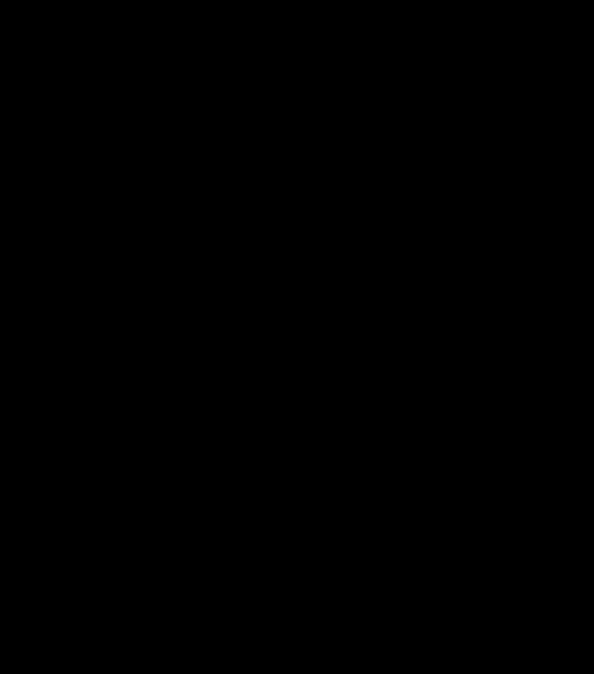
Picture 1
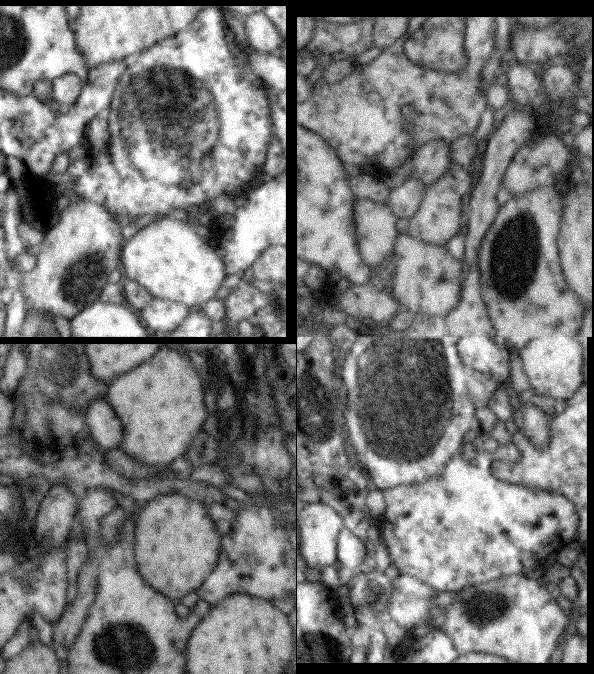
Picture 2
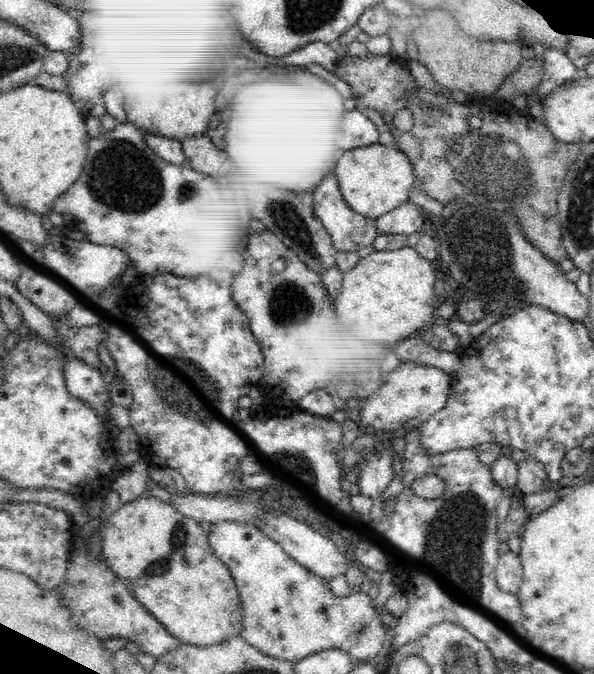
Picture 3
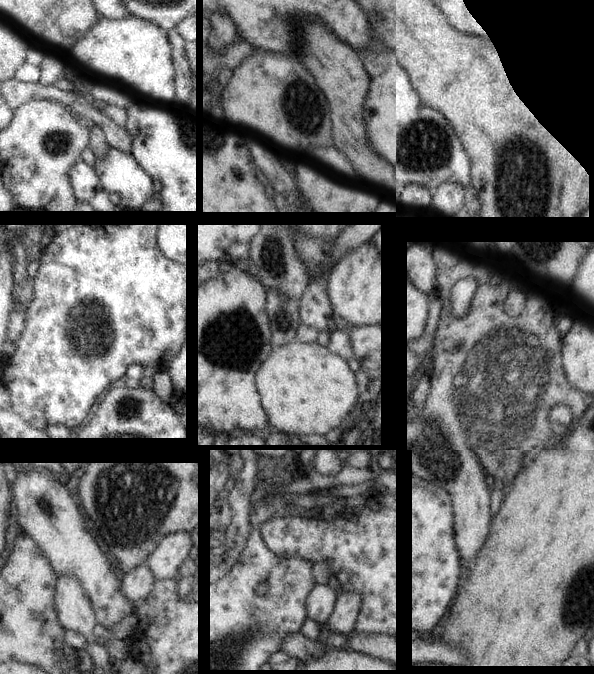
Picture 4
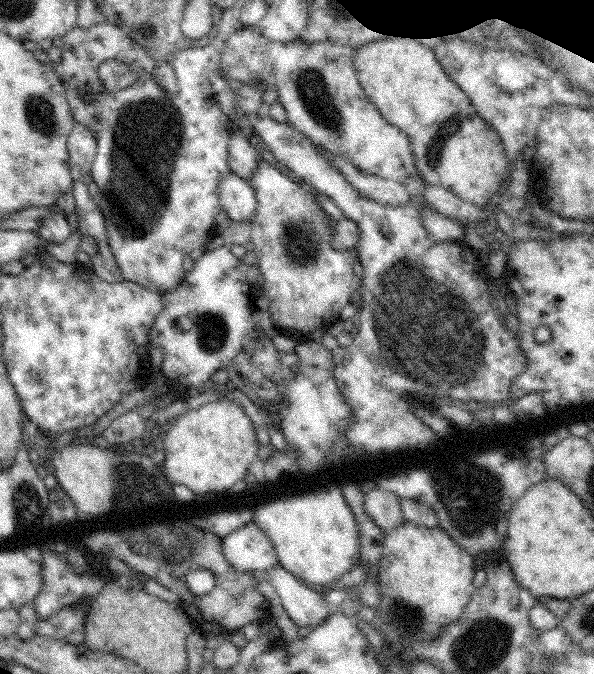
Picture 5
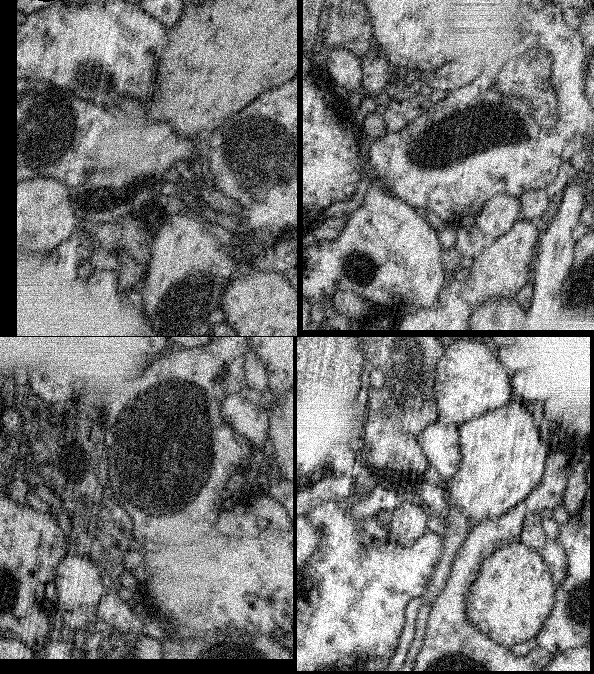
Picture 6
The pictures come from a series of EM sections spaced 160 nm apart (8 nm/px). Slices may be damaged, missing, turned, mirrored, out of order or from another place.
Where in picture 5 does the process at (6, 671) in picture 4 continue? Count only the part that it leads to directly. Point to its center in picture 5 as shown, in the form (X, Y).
(284, 19)

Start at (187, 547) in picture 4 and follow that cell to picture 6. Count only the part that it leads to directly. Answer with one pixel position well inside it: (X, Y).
(498, 214)

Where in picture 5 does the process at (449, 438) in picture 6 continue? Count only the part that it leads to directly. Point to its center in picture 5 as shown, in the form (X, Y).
(251, 549)

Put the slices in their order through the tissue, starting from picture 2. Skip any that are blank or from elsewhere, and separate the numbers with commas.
2, 6, 5, 3, 4

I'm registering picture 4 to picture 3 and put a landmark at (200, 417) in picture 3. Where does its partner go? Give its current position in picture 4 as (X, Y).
(62, 375)

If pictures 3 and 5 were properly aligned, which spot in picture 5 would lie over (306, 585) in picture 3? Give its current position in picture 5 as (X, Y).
(304, 111)

